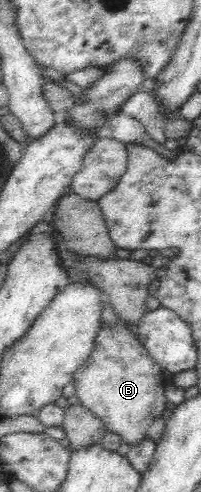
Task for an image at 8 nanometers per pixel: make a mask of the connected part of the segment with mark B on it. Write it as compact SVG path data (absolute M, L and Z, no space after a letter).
M117 321L110 327L101 324L91 355L75 371L72 382L80 405L99 417L108 432L133 446L143 442L153 420L166 408L165 377L145 346Z

